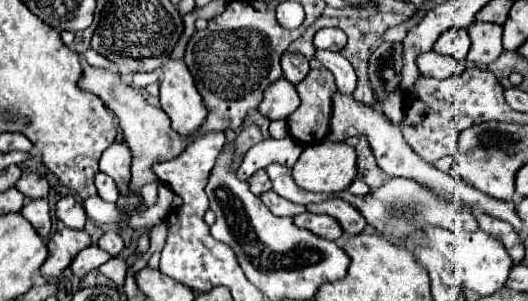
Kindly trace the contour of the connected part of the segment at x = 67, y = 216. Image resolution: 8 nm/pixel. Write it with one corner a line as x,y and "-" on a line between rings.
65,195
57,201
55,215
59,221
63,221
71,229
83,229
85,227
85,209
73,195

